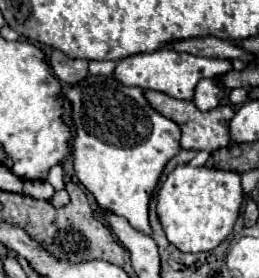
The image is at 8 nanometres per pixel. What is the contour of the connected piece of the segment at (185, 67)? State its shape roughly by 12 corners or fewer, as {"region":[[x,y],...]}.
{"region":[[164,47],[118,61],[124,85],[190,101],[200,79],[232,69],[228,59]]}

